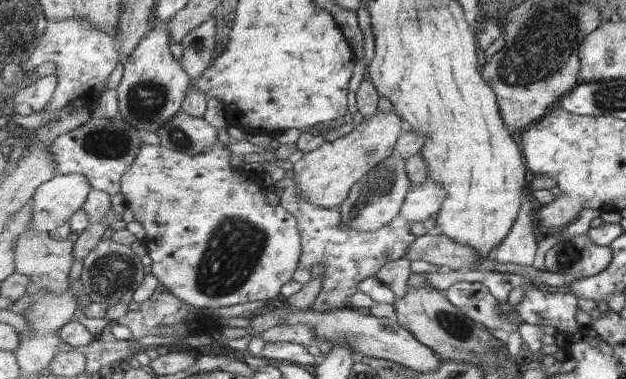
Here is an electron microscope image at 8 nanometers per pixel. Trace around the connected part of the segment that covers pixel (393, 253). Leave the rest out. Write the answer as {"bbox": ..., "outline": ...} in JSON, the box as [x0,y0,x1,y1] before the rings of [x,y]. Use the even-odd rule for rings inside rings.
{"bbox":[272,177,416,311],"outline":[[[282,177],[272,183],[274,187],[283,189],[279,205],[290,211],[299,219],[300,234],[302,234],[302,256],[299,268],[311,270],[314,264],[324,266],[322,290],[312,305],[316,311],[330,311],[344,308],[350,301],[350,296],[359,291],[359,285],[366,278],[374,278],[384,265],[390,261],[407,257],[408,248],[416,240],[412,234],[412,223],[398,215],[388,226],[372,231],[352,229],[350,225],[342,225],[342,210],[340,207],[328,209],[306,201],[300,195],[300,185],[294,178]]]}

